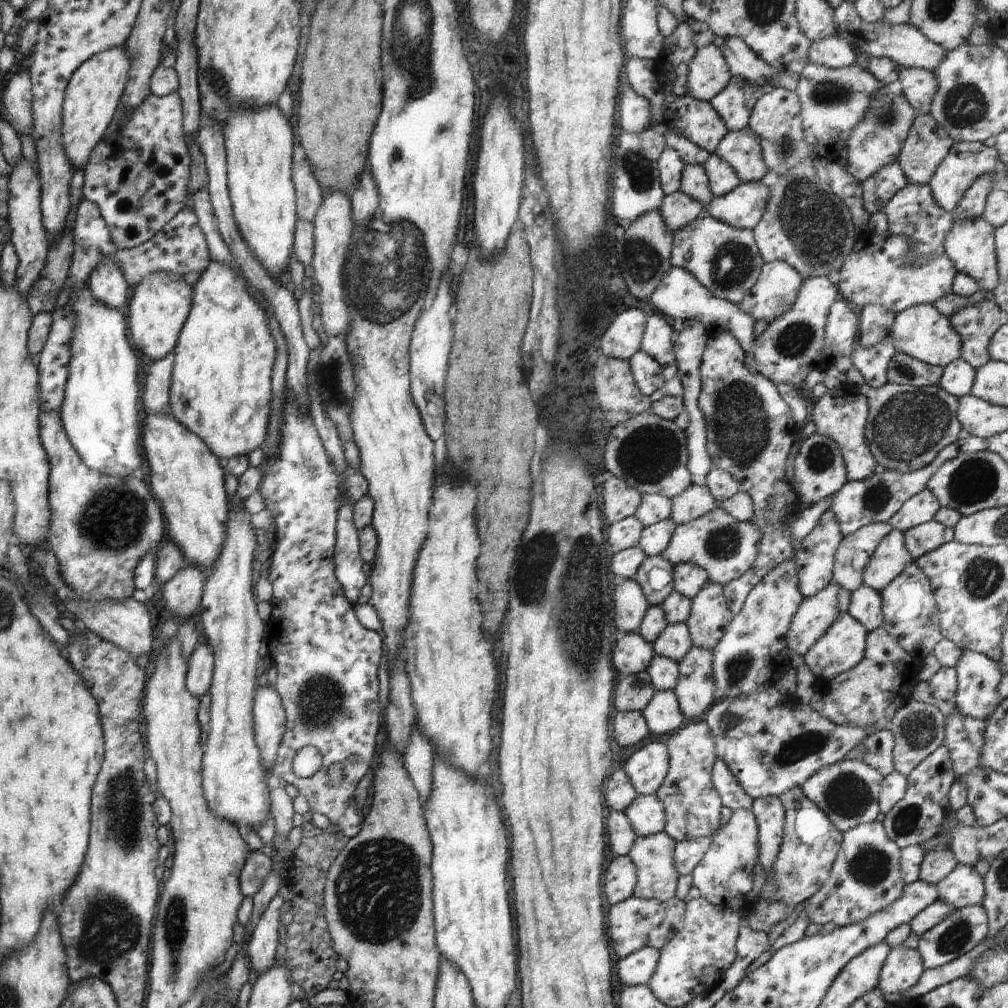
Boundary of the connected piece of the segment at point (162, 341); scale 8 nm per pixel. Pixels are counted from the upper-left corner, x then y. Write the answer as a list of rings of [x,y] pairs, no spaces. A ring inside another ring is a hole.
[[[166,272],[148,274],[142,278],[142,282],[138,282],[132,288],[124,313],[134,344],[148,358],[160,360],[173,352],[182,326],[188,318],[193,302],[192,296],[193,290],[184,278],[175,278]]]

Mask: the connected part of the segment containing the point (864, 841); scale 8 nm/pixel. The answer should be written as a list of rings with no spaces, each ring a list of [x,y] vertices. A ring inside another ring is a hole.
[[[882,822],[861,824],[843,833],[840,850],[824,886],[802,904],[812,924],[834,923],[844,927],[862,922],[902,896],[906,885],[900,872],[901,848],[888,838]]]

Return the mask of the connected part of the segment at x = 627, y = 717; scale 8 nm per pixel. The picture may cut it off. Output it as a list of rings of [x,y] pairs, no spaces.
[[[618,711],[614,714],[612,734],[620,747],[634,746],[650,735],[641,712]]]

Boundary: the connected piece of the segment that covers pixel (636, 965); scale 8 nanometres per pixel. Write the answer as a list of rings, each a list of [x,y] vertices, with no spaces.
[[[653,945],[646,946],[621,958],[616,964],[618,976],[626,986],[646,986],[656,970],[660,949]]]

